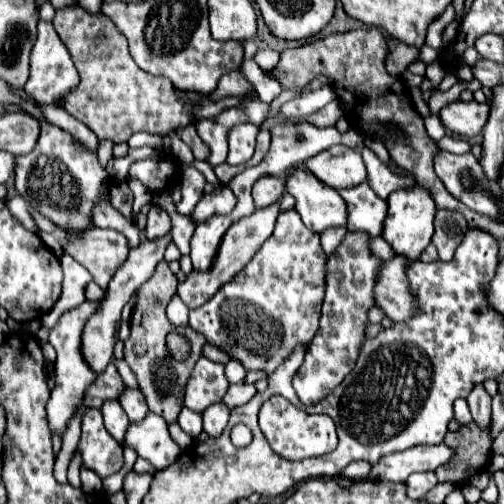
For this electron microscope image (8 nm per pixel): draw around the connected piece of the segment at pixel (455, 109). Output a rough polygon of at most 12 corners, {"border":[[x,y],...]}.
{"border":[[457,100],[439,112],[449,132],[481,134],[489,104]]}

